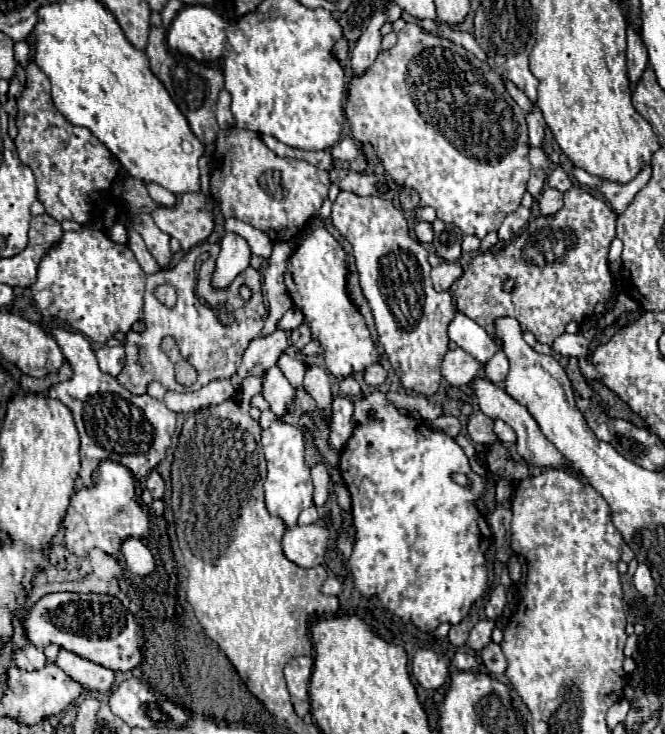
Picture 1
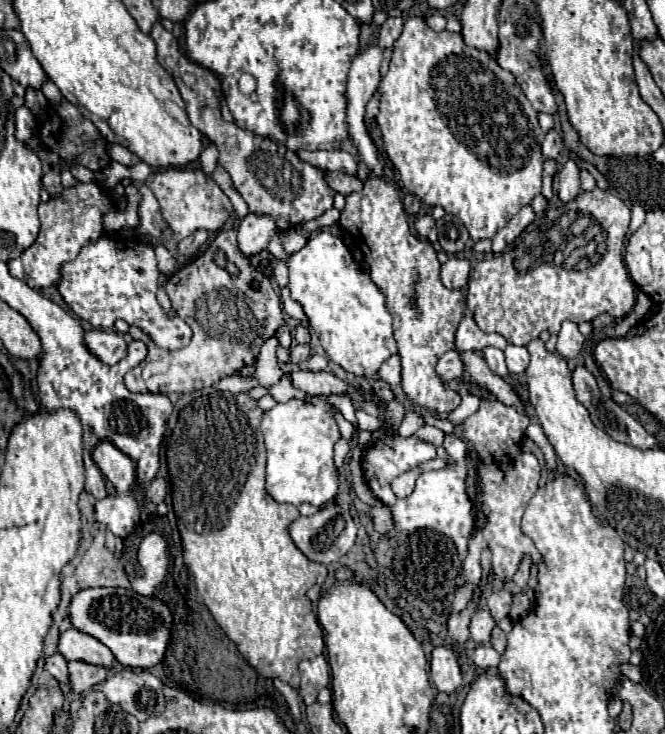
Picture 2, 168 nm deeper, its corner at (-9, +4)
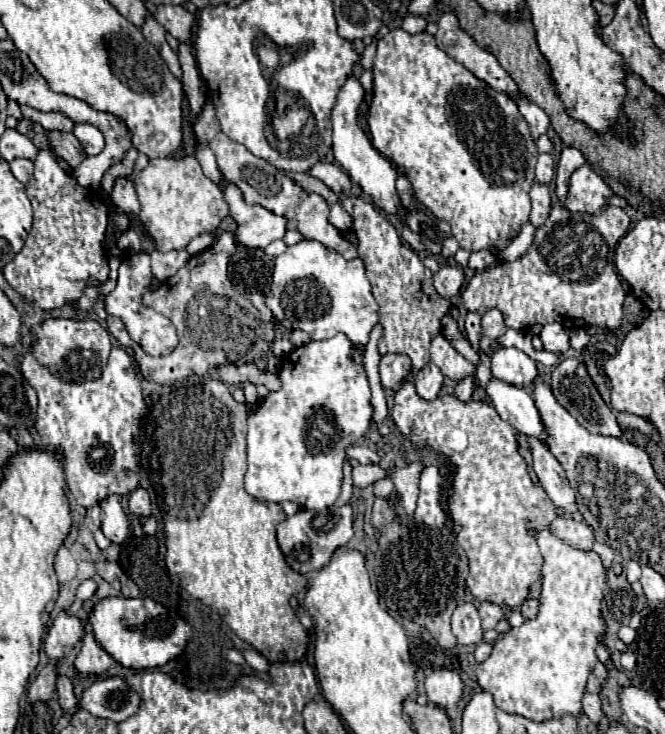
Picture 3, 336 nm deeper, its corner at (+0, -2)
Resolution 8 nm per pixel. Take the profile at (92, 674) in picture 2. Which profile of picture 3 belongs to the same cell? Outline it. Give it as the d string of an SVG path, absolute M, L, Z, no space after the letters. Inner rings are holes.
M91 631L85 633L81 643L81 653L75 659L75 669L85 675L101 675L113 665L113 657L97 643Z

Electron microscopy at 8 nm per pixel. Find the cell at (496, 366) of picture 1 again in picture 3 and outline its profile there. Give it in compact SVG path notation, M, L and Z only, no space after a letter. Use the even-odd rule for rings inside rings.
M501 347L491 355L493 377L517 387L529 387L537 381L537 363L515 347Z

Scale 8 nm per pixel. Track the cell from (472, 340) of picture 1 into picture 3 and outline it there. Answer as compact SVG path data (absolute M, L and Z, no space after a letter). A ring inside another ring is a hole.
M493 377L485 387L485 391L491 397L503 421L513 425L519 433L525 433L527 437L535 437L543 445L547 445L549 433L541 421L533 397L523 387L513 387Z

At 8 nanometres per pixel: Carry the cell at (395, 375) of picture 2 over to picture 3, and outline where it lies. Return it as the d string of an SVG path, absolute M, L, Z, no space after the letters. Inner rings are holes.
M383 355L379 363L379 373L381 373L381 383L385 389L397 391L401 383L411 375L413 365L407 355Z

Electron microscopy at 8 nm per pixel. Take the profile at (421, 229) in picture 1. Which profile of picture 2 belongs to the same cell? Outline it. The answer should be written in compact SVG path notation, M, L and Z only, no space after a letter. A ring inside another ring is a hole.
M424 215L416 221L416 231L422 235L422 237L430 237L430 231L436 227L436 221L430 217L430 215Z

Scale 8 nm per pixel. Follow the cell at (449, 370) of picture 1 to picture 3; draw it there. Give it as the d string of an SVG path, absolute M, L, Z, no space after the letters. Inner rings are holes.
M427 363L417 375L415 375L415 389L421 399L435 399L443 385L443 373L437 369L437 365Z

